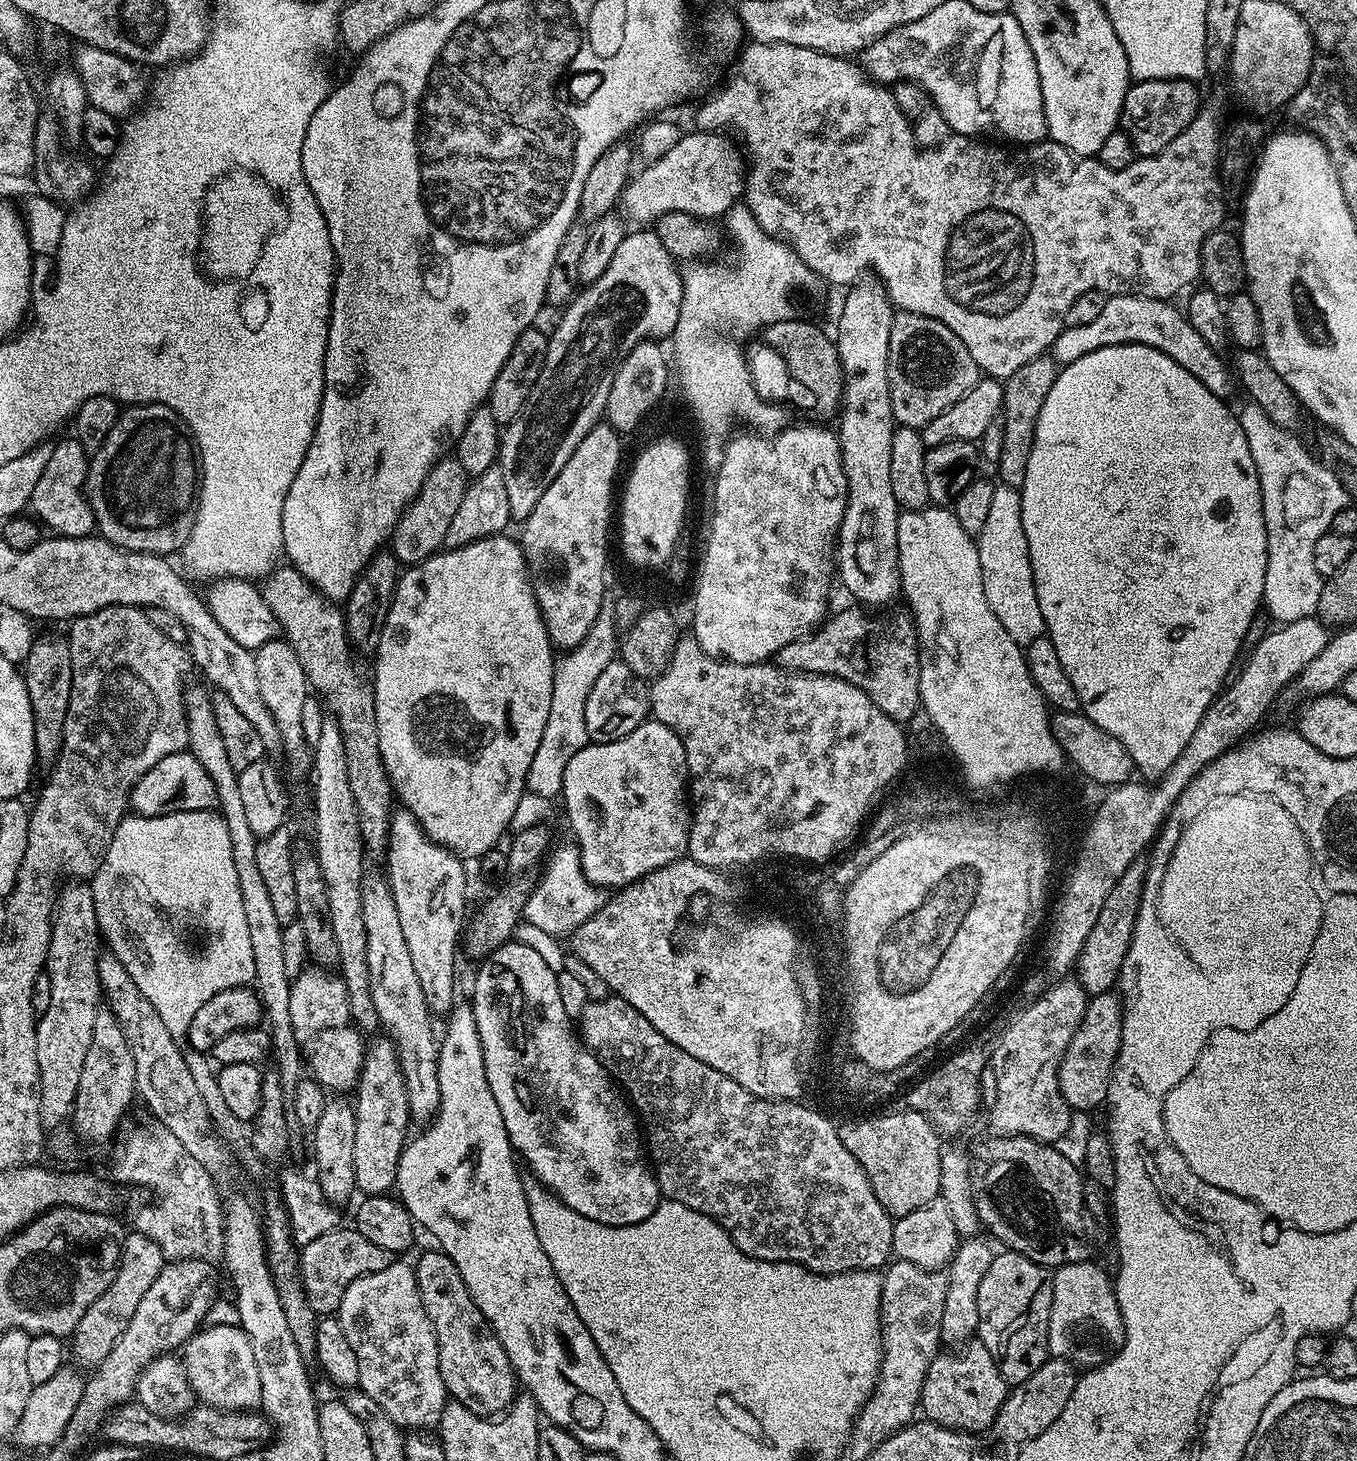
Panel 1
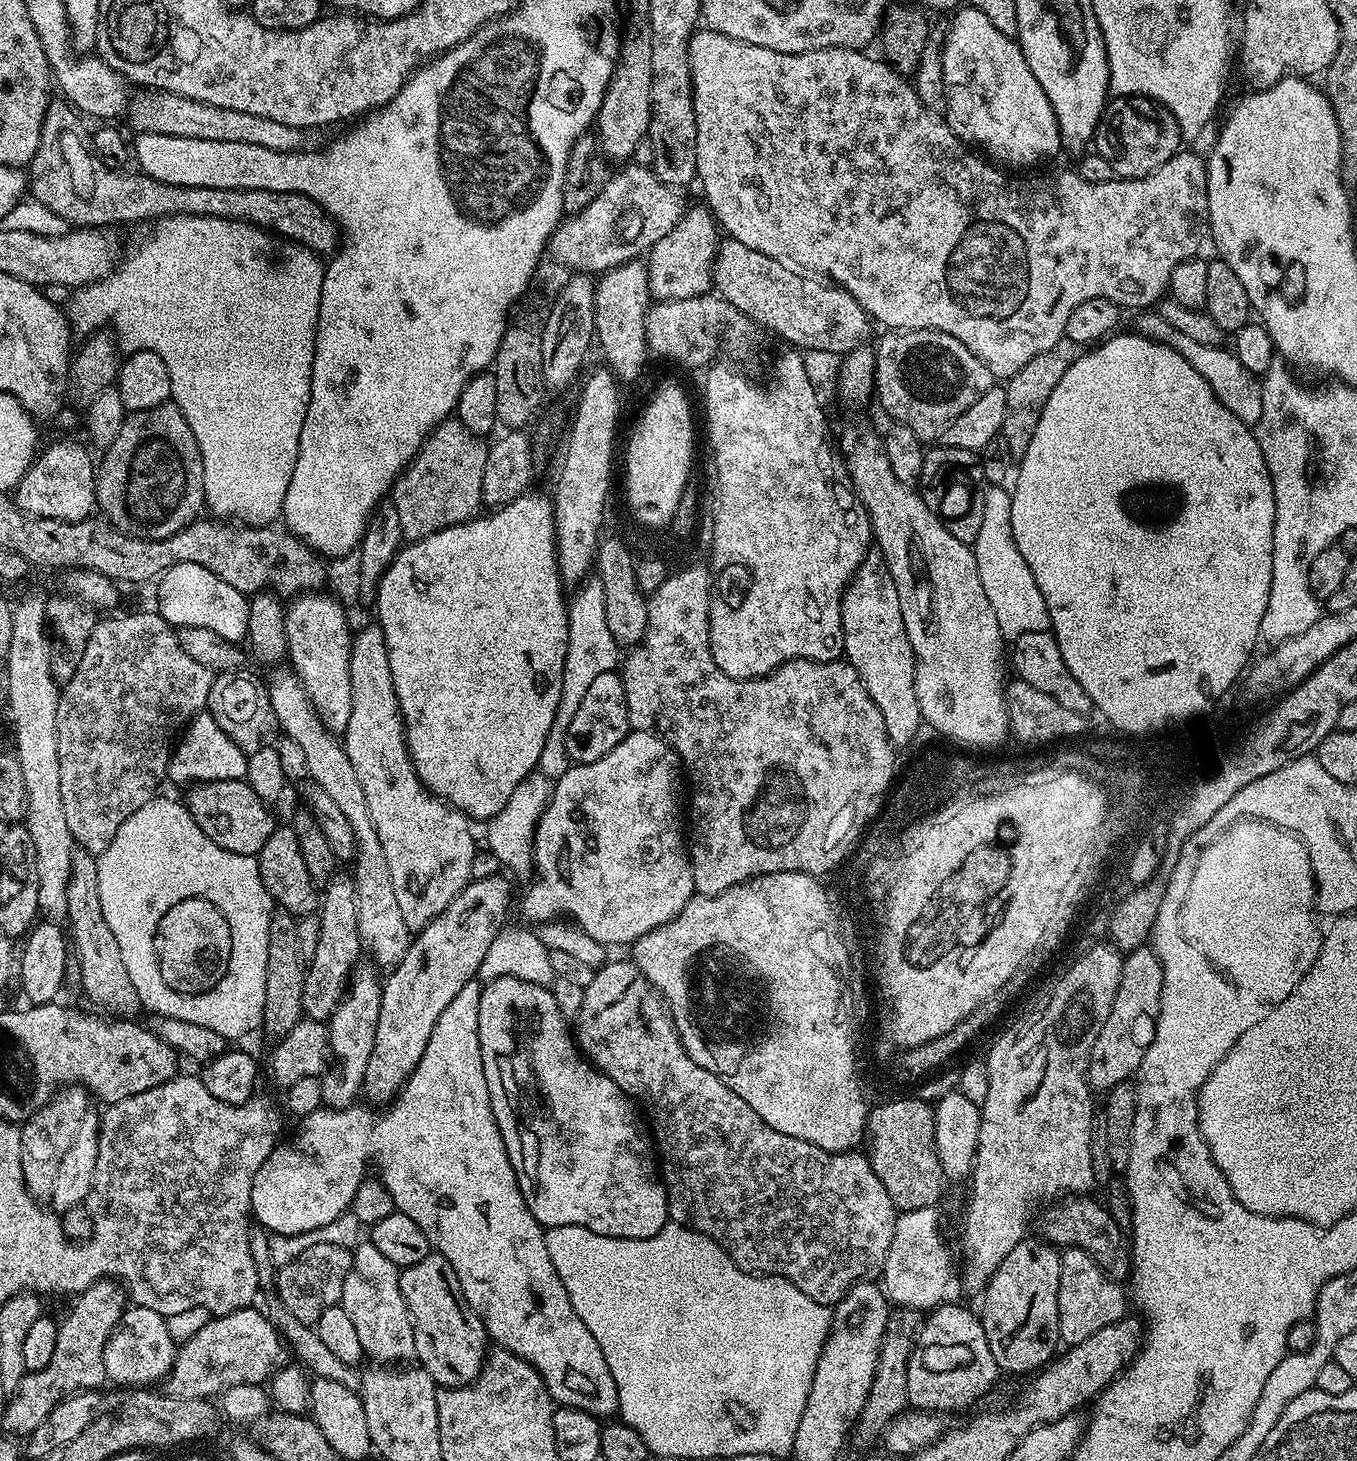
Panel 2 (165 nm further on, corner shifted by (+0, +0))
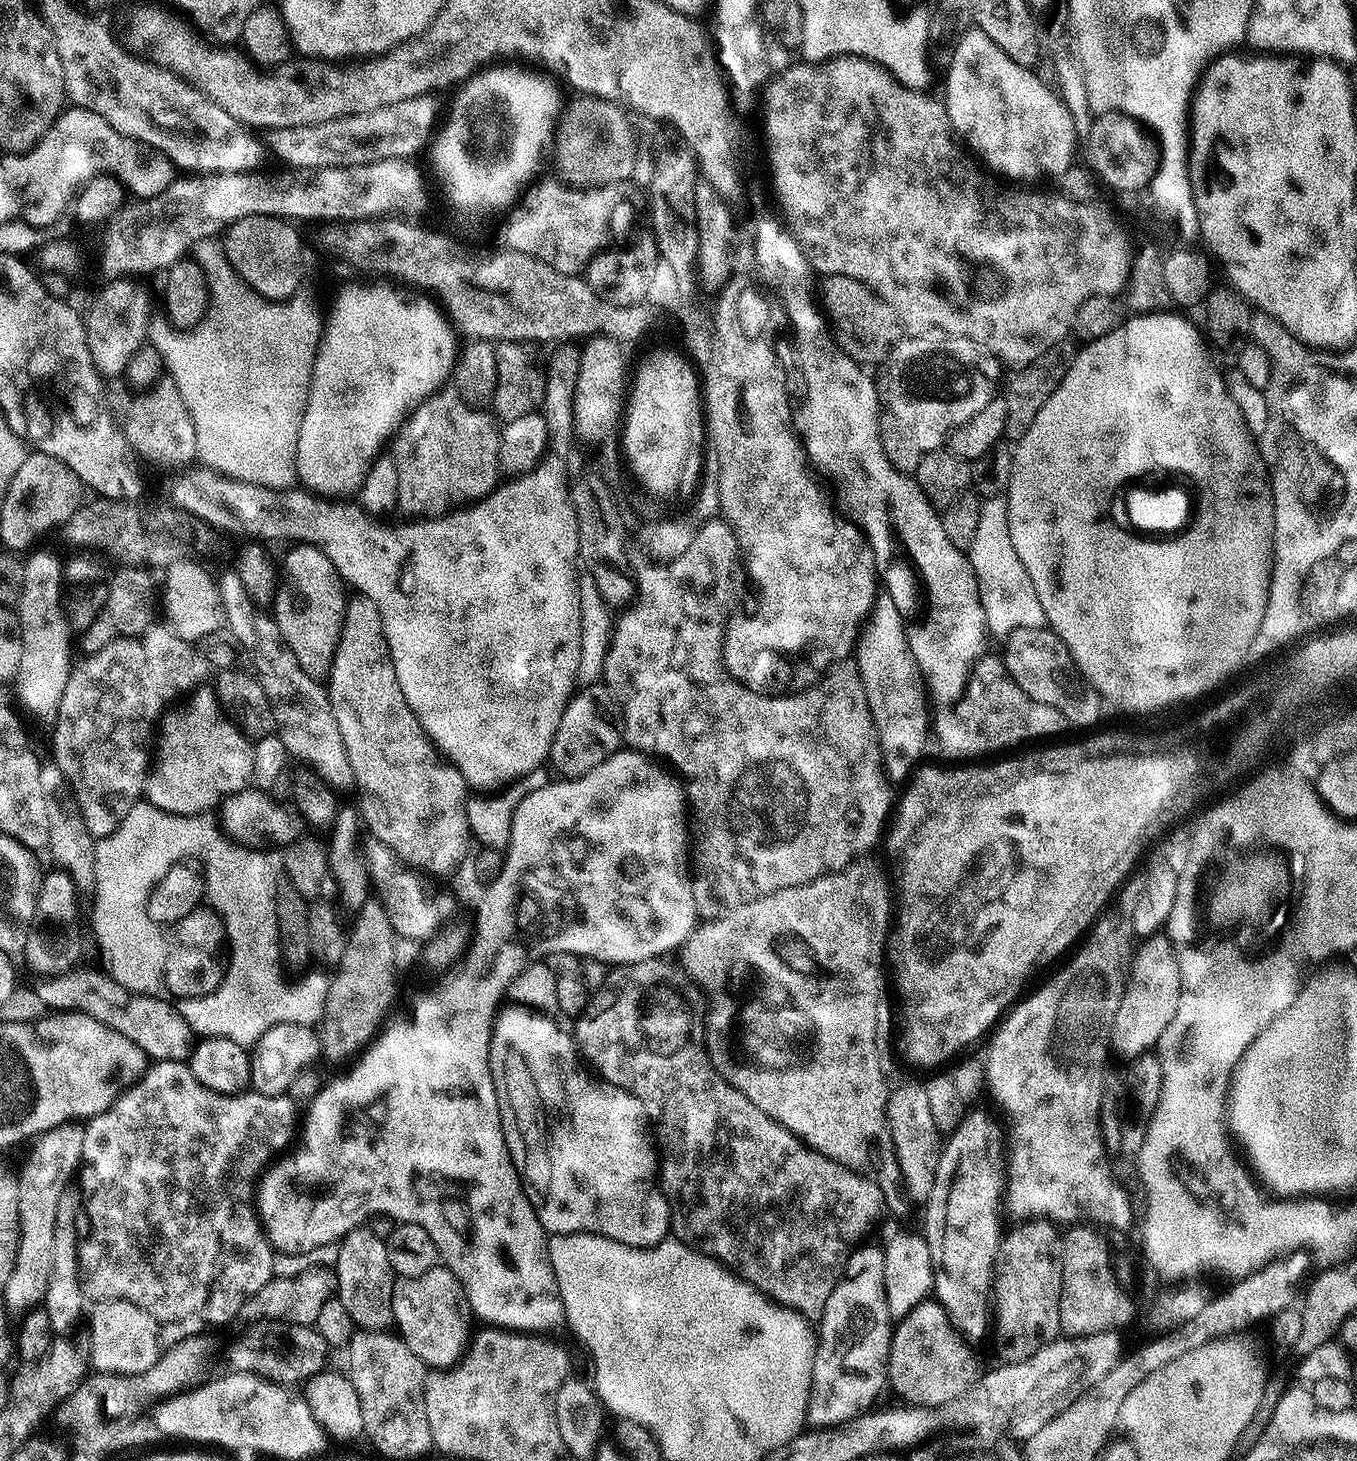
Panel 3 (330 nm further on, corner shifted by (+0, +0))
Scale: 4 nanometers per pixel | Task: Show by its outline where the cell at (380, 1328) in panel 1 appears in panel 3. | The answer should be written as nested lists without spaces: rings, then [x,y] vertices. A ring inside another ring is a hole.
[[[371,1227],[351,1229],[339,1241],[336,1252],[336,1291],[342,1306],[360,1330],[384,1330],[393,1323],[392,1286],[394,1273],[388,1257],[388,1245]],[[340,1248],[340,1249],[339,1249]]]

